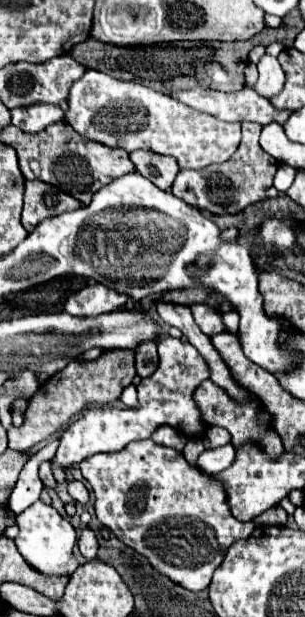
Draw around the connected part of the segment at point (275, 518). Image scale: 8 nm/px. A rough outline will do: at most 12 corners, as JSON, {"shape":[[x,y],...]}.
{"shape":[[282,506],[262,512],[254,524],[286,524]]}

